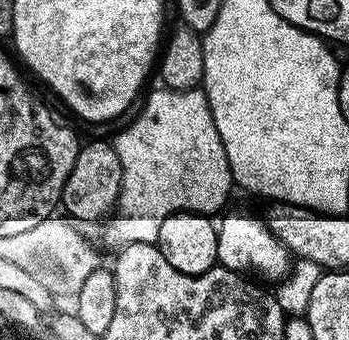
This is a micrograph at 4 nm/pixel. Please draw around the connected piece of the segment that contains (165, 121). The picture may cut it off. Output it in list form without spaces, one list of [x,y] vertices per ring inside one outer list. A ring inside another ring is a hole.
[[[162,86],[160,90],[144,96],[146,99],[145,104],[144,99],[140,104],[141,112],[115,138],[121,162],[121,196],[117,199],[115,210],[108,217],[96,223],[86,223],[83,227],[86,238],[110,253],[136,243],[156,243],[163,221],[176,211],[214,213],[224,205],[229,190],[235,187],[231,165],[227,161],[219,129],[215,129],[215,117],[211,117],[211,105],[204,90],[172,91],[167,86]]]

